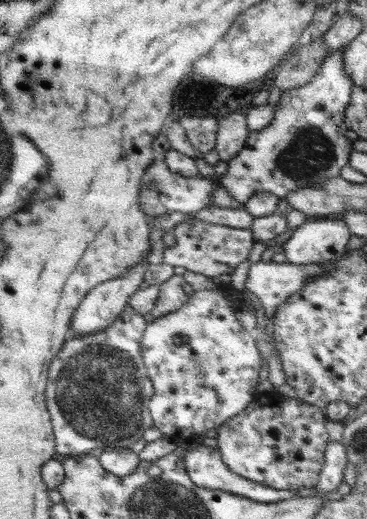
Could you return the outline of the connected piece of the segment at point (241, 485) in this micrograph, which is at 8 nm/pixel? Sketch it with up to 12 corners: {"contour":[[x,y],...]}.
{"contour":[[199,445],[184,456],[193,482],[257,502],[301,498],[235,474],[218,448]]}

